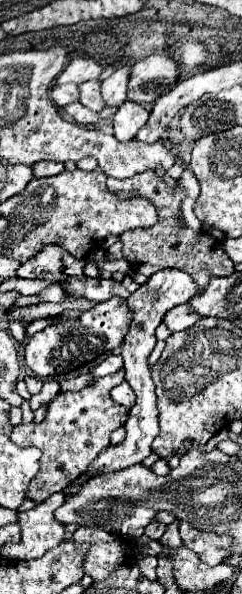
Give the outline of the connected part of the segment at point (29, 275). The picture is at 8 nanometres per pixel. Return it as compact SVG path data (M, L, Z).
M49 245L47 249L41 249L31 261L23 263L17 271L23 279L47 279L51 277L55 283L65 283L67 277L87 279L85 273L85 261L71 257L65 249Z

